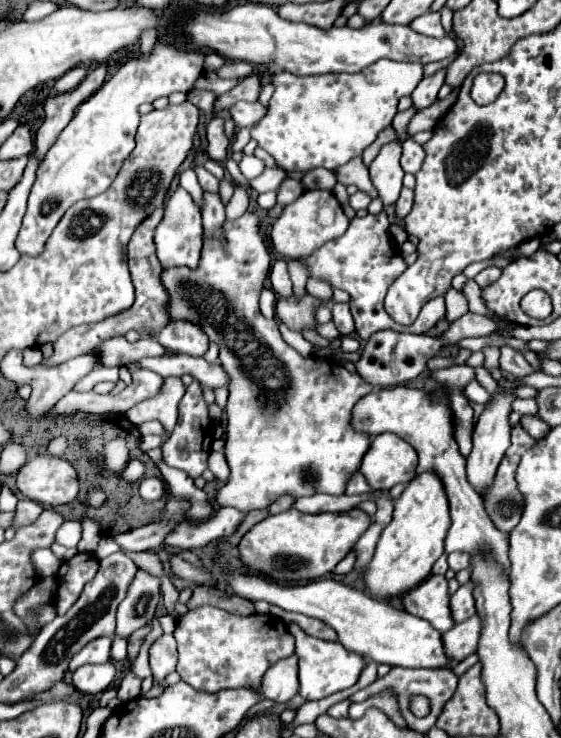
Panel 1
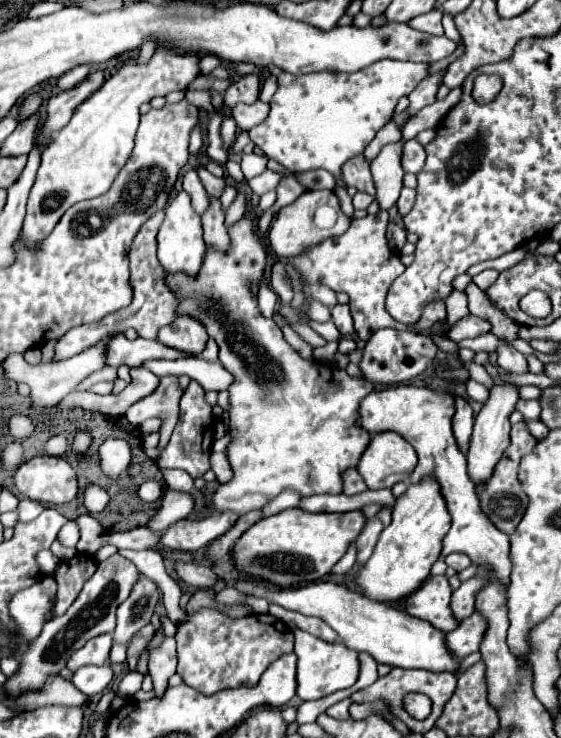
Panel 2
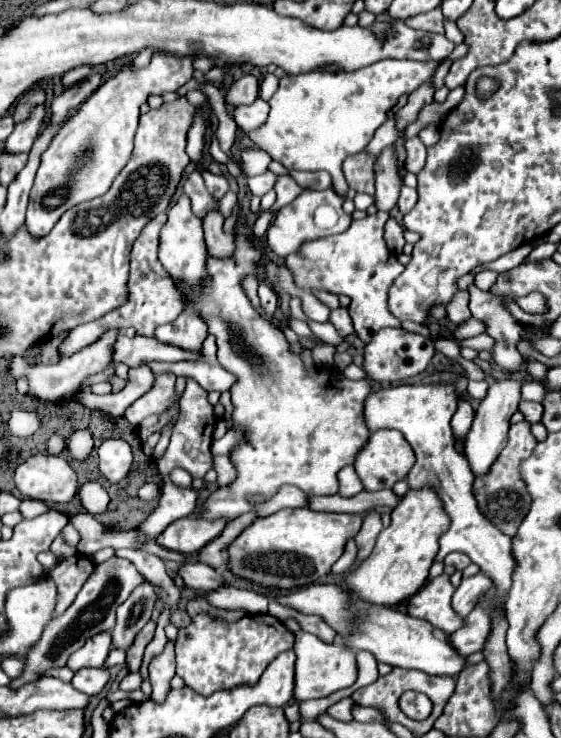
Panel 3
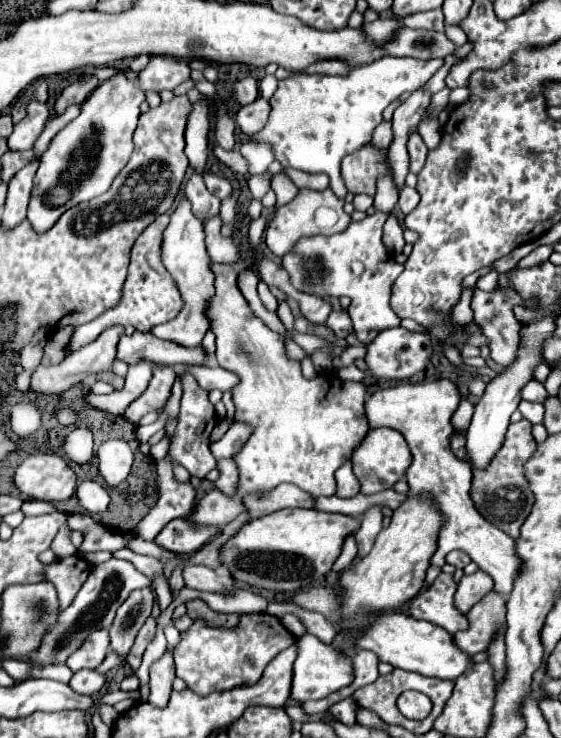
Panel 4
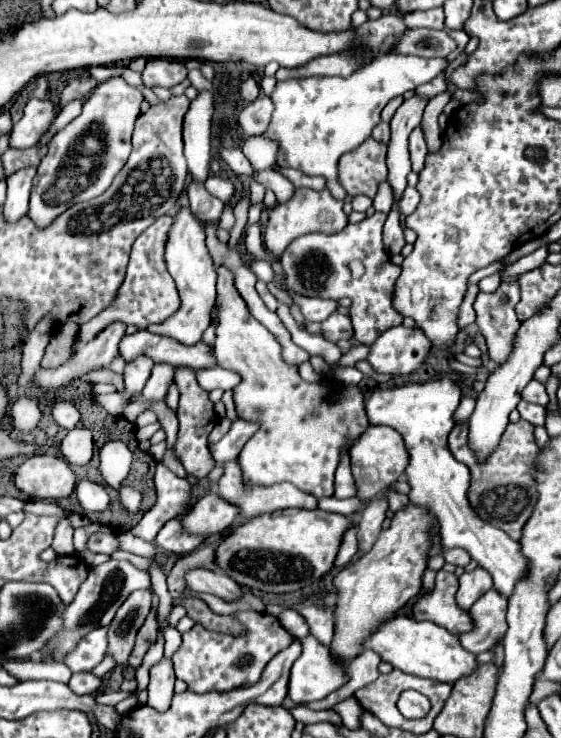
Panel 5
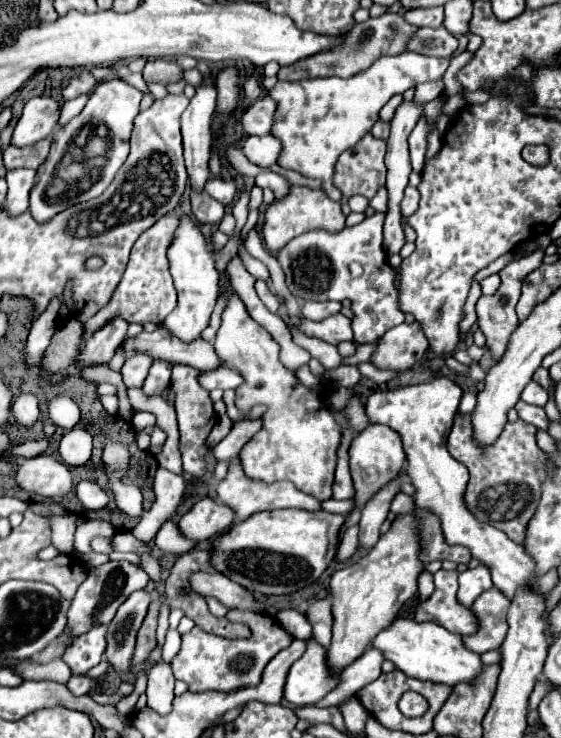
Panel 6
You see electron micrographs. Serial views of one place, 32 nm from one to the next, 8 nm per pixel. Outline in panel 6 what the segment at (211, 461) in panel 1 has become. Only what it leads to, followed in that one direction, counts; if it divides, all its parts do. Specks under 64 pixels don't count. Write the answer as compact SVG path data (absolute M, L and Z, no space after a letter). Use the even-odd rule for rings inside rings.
M234 462L226 474L226 478L218 484L218 498L222 504L226 504L228 508L232 508L236 512L236 520L244 520L254 512L262 512L262 510L276 510L276 508L298 508L298 510L308 510L308 512L316 512L320 510L320 502L312 496L308 496L306 492L298 490L292 482L272 482L266 484L262 480L252 480L244 474L244 468L240 462Z

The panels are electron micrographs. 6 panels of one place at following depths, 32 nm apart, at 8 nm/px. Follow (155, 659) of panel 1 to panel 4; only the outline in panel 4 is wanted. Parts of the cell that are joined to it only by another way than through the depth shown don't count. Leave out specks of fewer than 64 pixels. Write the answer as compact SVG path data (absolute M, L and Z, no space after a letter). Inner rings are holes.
M164 654L158 662L150 666L150 696L148 702L156 708L164 708L172 694L172 682L174 682L174 664L172 654Z

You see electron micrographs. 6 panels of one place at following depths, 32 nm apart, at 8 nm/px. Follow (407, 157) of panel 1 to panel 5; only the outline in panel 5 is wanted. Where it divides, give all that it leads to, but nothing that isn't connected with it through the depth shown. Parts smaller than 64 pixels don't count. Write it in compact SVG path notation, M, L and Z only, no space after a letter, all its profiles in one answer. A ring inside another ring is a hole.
M416 126L410 134L410 160L412 160L412 172L420 172L424 168L424 158L428 150L424 150L424 130L422 126Z

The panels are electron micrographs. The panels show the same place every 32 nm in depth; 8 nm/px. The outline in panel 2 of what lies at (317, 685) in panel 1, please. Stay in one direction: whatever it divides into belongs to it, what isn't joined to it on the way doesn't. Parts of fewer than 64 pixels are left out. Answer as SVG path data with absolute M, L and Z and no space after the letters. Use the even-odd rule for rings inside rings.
M300 628L294 630L294 636L296 636L294 654L298 656L296 696L300 700L324 698L336 690L350 688L358 680L358 654L354 650L346 648L340 642L324 642L316 636L310 636L308 632L302 632Z

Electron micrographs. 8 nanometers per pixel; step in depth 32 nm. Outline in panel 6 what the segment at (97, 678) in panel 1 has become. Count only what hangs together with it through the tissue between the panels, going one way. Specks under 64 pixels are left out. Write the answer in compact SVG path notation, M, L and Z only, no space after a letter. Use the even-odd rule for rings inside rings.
M72 676L72 678L68 680L68 684L66 684L66 688L68 688L74 696L84 696L84 694L88 694L94 686L96 686L96 682L90 680L90 678L86 678L86 676Z

